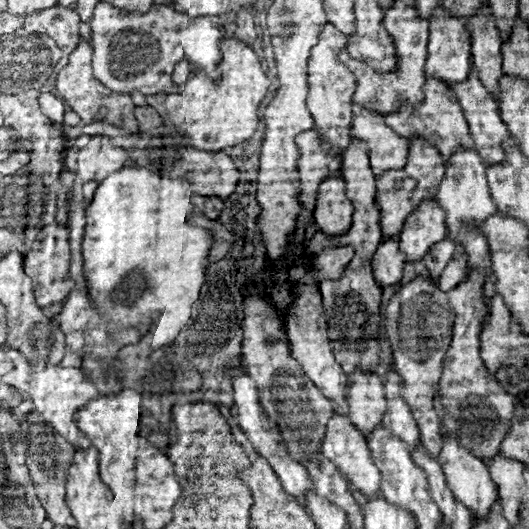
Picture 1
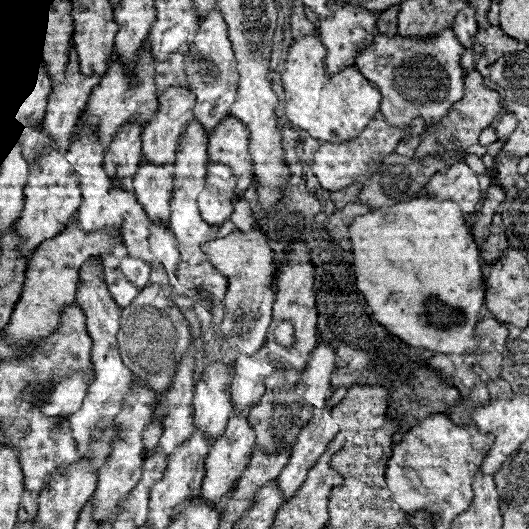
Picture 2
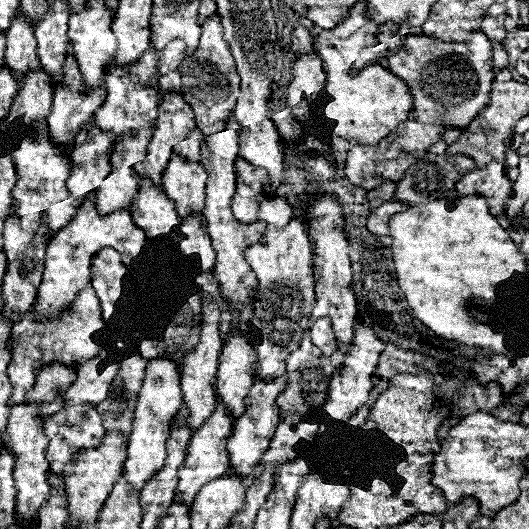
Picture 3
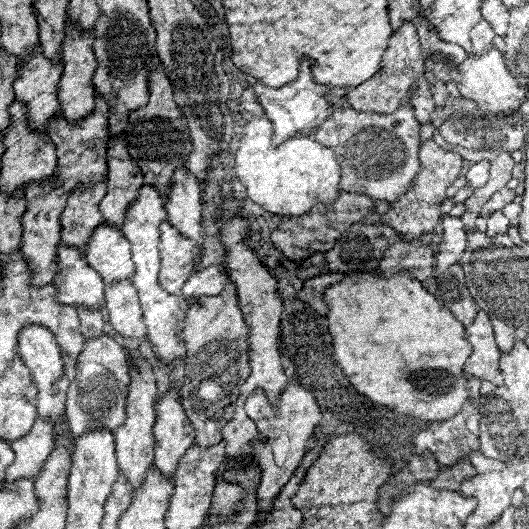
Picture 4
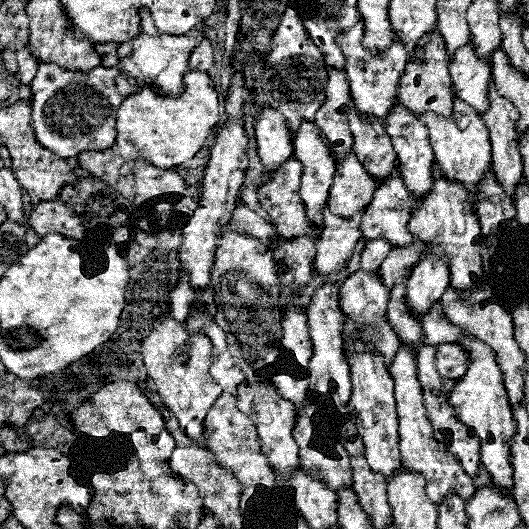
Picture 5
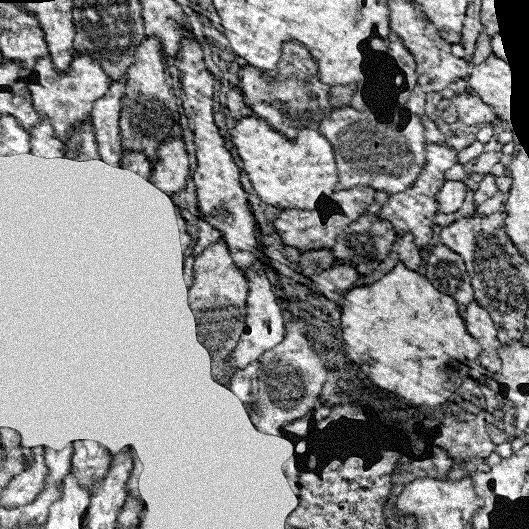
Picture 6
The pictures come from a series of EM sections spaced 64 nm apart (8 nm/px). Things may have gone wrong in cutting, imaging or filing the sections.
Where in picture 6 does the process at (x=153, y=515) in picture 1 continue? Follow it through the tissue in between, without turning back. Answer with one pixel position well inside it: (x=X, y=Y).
(x=442, y=509)

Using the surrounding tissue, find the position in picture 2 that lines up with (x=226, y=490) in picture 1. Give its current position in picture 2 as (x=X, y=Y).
(x=354, y=498)

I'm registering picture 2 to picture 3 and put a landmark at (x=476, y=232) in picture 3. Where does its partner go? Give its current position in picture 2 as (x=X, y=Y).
(x=442, y=239)

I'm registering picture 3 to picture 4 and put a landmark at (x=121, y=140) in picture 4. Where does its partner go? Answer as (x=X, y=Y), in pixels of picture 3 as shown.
(x=172, y=77)

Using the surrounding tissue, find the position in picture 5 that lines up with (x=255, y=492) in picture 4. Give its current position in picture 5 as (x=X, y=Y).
(x=213, y=439)

